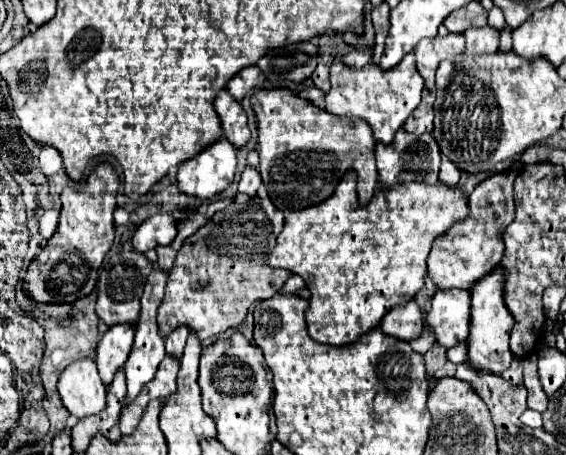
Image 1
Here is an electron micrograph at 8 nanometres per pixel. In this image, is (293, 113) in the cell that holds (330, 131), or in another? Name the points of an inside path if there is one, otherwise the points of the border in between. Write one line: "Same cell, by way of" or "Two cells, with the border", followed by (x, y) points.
Same cell, by way of (309, 124)

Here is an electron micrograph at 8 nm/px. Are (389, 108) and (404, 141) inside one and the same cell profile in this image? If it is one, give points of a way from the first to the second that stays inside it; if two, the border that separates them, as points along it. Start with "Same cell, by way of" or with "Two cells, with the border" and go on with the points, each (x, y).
Two cells, with the border (376, 142), (391, 144), (393, 142), (394, 136), (396, 135), (396, 132), (403, 126)

